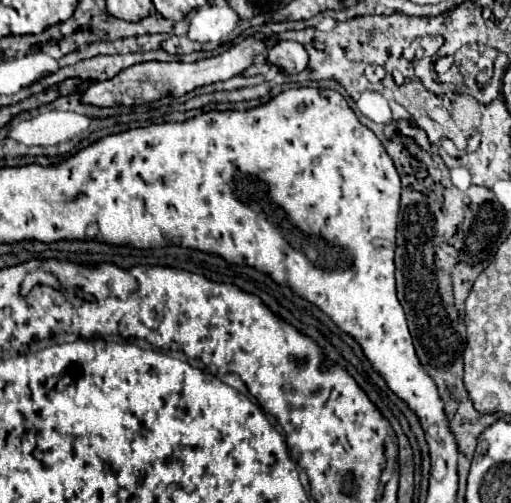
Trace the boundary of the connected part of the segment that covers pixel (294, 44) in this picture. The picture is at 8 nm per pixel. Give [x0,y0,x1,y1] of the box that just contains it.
[268,41,308,75]

